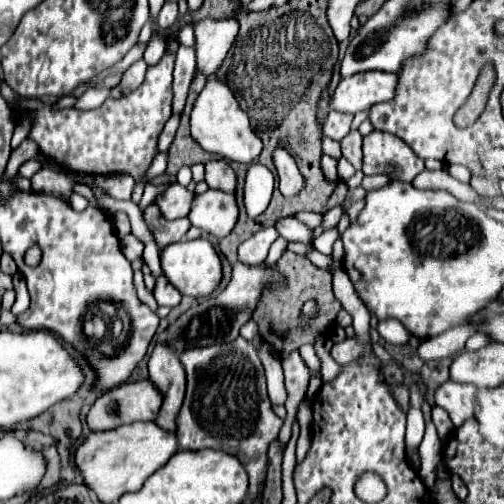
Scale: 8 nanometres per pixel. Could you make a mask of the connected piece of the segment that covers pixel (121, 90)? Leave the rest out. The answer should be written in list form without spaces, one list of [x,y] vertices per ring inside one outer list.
[[[143,59],[136,61],[122,74],[122,80],[110,90],[110,98],[122,98],[134,92],[144,81],[148,66]]]

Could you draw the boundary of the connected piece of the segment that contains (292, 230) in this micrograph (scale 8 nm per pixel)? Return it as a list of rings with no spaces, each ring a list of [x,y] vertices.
[[[282,218],[276,224],[276,230],[280,232],[282,238],[292,240],[292,242],[302,242],[302,244],[310,244],[312,242],[312,228],[306,228],[306,224],[302,224],[296,218]]]

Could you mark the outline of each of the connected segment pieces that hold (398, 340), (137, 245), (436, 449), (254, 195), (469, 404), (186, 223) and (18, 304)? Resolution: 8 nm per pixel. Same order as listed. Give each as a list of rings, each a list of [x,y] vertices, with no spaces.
[[[394,318],[378,322],[378,334],[380,334],[388,344],[398,344],[398,346],[408,344],[408,340],[410,340],[410,336],[412,336],[412,334],[410,334],[398,320],[394,320]]]
[[[132,232],[122,238],[122,252],[130,262],[136,260],[138,256],[142,256],[142,250],[144,250],[144,242],[138,240]]]
[[[424,400],[424,419],[425,419],[425,434],[419,446],[419,454],[421,459],[420,469],[418,474],[423,480],[425,486],[430,489],[436,483],[435,468],[441,462],[440,451],[442,442],[438,437],[436,427],[431,417],[431,406]]]
[[[254,162],[246,172],[243,194],[246,214],[250,218],[260,216],[268,208],[272,190],[274,190],[272,172],[266,166],[262,166],[260,162]]]
[[[448,380],[436,388],[434,400],[436,400],[436,406],[444,408],[450,414],[450,420],[454,422],[454,426],[460,426],[466,418],[474,414],[476,392],[478,388],[472,384],[458,384]]]
[[[150,204],[144,212],[142,212],[142,218],[146,222],[146,226],[150,228],[152,236],[154,236],[154,242],[156,246],[162,250],[166,248],[168,244],[174,244],[174,242],[180,242],[184,240],[188,228],[190,228],[190,220],[188,218],[178,218],[178,220],[164,220],[160,210],[154,208],[154,204]]]
[[[16,273],[12,276],[14,290],[16,292],[16,300],[13,304],[11,311],[13,314],[18,315],[26,311],[30,306],[30,295],[26,286],[24,278]]]

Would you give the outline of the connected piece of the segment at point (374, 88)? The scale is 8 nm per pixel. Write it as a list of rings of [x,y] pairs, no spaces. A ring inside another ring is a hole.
[[[360,72],[340,80],[338,88],[330,98],[330,108],[338,112],[356,114],[368,110],[374,104],[394,98],[396,74],[390,72]]]

